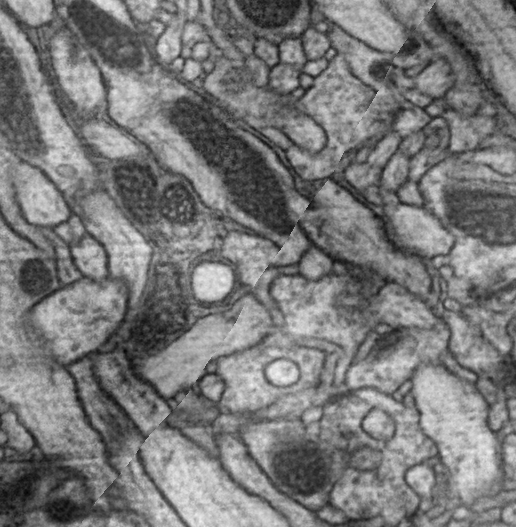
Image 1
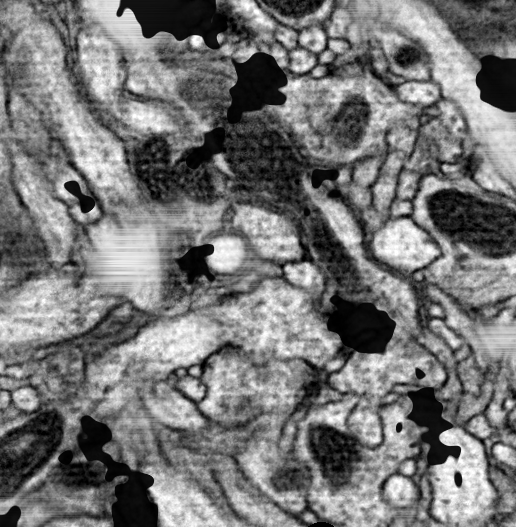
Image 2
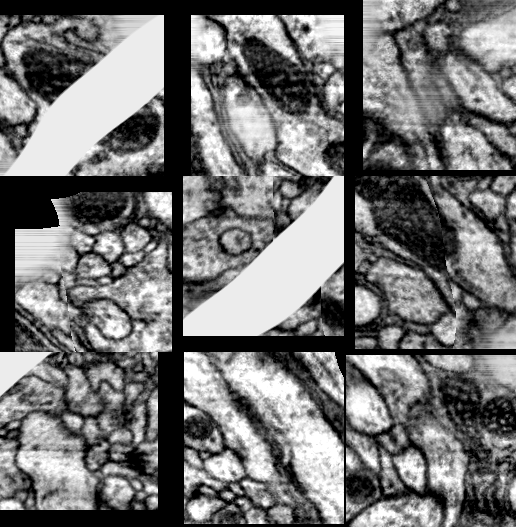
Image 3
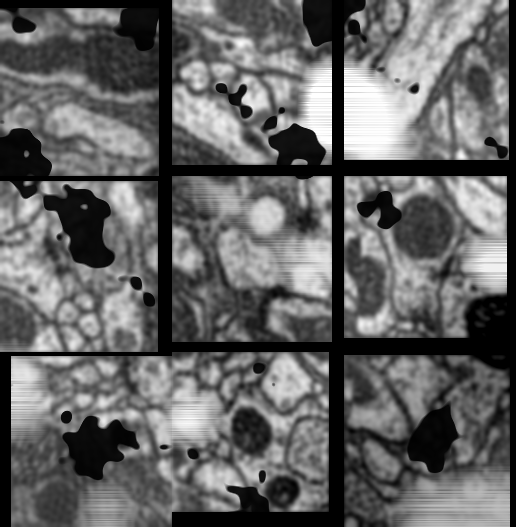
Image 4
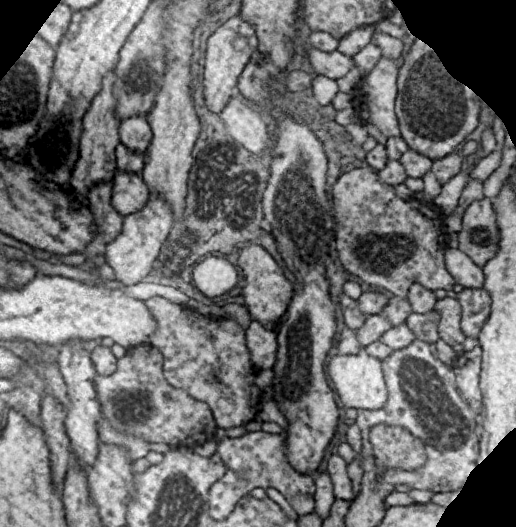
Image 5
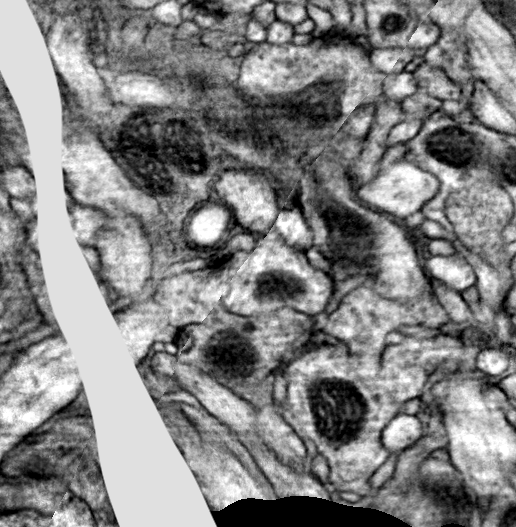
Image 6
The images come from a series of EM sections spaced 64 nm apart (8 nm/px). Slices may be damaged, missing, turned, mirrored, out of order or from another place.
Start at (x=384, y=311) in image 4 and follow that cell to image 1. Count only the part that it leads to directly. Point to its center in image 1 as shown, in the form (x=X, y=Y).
(x=332, y=309)

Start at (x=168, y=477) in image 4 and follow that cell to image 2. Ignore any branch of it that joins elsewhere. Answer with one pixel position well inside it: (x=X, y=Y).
(x=447, y=113)

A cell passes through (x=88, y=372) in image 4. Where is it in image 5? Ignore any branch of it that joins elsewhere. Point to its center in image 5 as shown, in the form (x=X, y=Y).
(x=445, y=170)

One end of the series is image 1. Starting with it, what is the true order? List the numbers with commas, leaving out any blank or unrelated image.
1, 3, 2, 5, 6, 4

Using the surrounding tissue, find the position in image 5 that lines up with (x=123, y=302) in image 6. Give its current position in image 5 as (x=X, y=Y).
(x=109, y=284)

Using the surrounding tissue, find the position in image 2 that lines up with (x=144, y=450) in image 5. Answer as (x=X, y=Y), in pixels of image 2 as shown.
(x=277, y=433)

